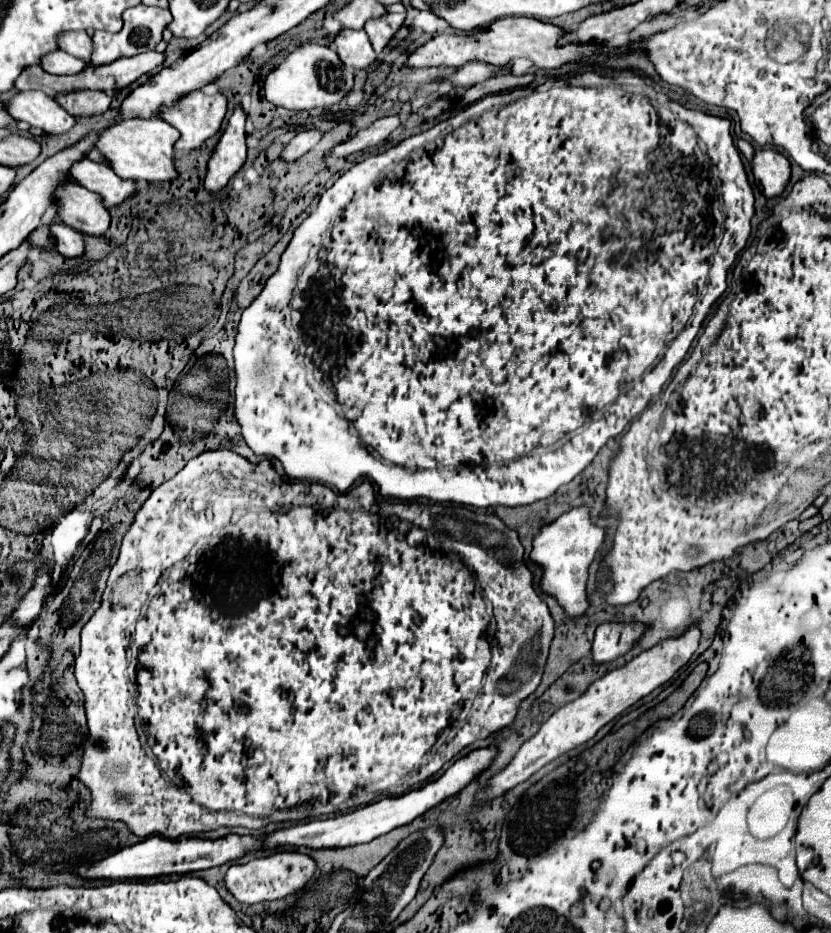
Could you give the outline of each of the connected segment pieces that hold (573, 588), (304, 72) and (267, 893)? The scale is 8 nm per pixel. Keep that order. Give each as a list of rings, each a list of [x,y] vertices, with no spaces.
[[[585,506],[573,508],[559,516],[553,524],[547,524],[541,528],[541,532],[533,540],[533,552],[531,560],[539,562],[543,566],[543,580],[541,590],[555,596],[559,604],[565,608],[567,616],[577,618],[581,616],[589,602],[585,594],[585,582],[587,582],[587,570],[591,560],[595,558],[597,550],[601,548],[605,540],[605,531],[591,524],[589,510]]]
[[[315,42],[301,44],[291,54],[285,56],[285,60],[275,66],[263,82],[265,98],[281,108],[287,110],[309,110],[317,106],[333,106],[345,98],[345,94],[353,88],[353,72],[345,68],[345,64],[339,60],[335,50],[329,46],[321,46]]]
[[[273,852],[265,858],[251,858],[243,862],[231,862],[225,872],[225,888],[233,894],[235,900],[243,904],[257,904],[265,900],[279,900],[291,896],[305,888],[305,884],[313,878],[315,862],[301,852]]]

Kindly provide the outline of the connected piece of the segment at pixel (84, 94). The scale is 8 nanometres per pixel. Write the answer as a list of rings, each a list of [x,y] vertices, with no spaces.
[[[75,90],[75,92],[65,92],[55,98],[59,106],[67,108],[69,114],[73,116],[91,116],[91,114],[101,114],[109,108],[111,96],[99,90]]]

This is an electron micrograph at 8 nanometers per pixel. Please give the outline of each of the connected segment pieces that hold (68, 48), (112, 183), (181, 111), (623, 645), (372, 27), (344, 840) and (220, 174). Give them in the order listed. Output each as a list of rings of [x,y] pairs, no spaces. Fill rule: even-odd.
[[[63,32],[59,34],[59,50],[65,50],[67,54],[89,62],[89,56],[93,52],[91,36],[87,32]]]
[[[89,158],[75,162],[69,174],[79,186],[99,194],[103,204],[107,204],[107,208],[121,204],[123,200],[133,196],[137,190],[133,180],[123,180],[107,164],[97,164]]]
[[[199,90],[183,96],[175,108],[163,108],[157,118],[179,130],[175,150],[193,150],[219,132],[225,110],[227,100],[223,94],[203,94]]]
[[[599,624],[593,640],[595,662],[609,662],[623,656],[643,632],[645,628],[641,624]]]
[[[387,14],[387,16],[367,20],[363,30],[367,32],[367,36],[371,40],[371,46],[375,48],[377,54],[383,52],[383,48],[389,44],[393,34],[399,30],[403,20],[405,20],[405,14]]]
[[[481,748],[481,750],[473,750],[471,754],[467,754],[465,758],[457,760],[441,778],[437,778],[435,782],[425,784],[419,790],[407,792],[399,798],[383,798],[375,804],[369,806],[361,806],[357,810],[333,816],[333,818],[325,818],[325,820],[311,820],[305,824],[297,824],[297,826],[289,826],[289,828],[279,828],[271,834],[265,836],[263,840],[263,850],[275,850],[275,848],[283,848],[283,846],[307,846],[313,850],[319,848],[347,848],[347,846],[357,846],[357,844],[365,844],[371,842],[377,836],[383,836],[387,832],[391,832],[397,826],[409,824],[413,822],[417,816],[421,816],[423,812],[427,812],[429,808],[433,808],[435,804],[443,802],[447,796],[457,794],[461,788],[465,788],[479,772],[483,772],[493,756],[497,754],[495,748]]]
[[[235,106],[233,114],[227,122],[227,128],[223,130],[223,134],[207,162],[205,188],[209,192],[219,192],[231,180],[231,176],[243,166],[245,156],[247,156],[245,112],[241,106]],[[215,158],[217,158],[217,168],[215,168]]]

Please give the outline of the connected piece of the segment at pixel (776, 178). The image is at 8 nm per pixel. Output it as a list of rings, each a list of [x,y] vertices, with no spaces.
[[[757,148],[751,160],[751,170],[755,180],[759,180],[765,198],[779,196],[789,184],[789,176],[791,176],[789,160],[773,148],[763,148],[763,150]]]

